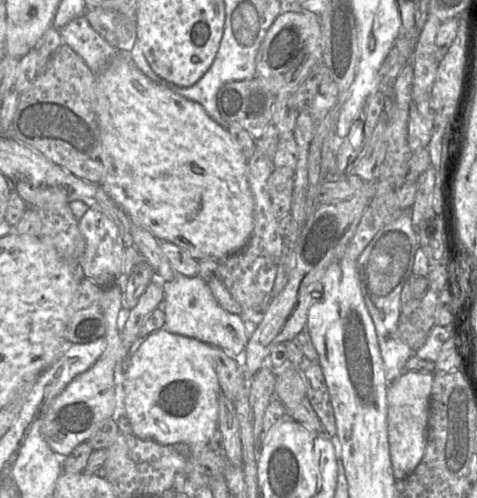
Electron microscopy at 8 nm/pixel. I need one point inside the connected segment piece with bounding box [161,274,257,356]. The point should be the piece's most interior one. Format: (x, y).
(190, 309)

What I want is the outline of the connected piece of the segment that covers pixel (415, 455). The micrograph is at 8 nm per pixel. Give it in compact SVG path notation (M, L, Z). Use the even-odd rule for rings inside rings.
M405 370L396 381L389 384L387 394L388 439L396 480L401 480L411 474L425 454L433 380L434 373Z

